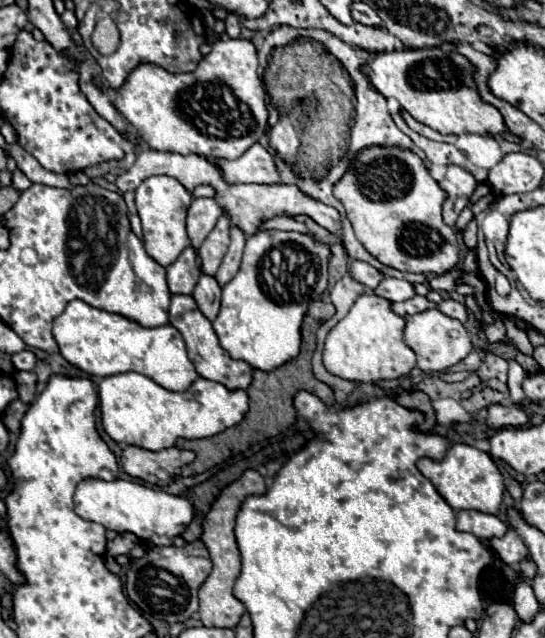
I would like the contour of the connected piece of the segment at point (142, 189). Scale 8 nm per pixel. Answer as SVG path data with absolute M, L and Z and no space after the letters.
M153 175L143 179L141 185L135 189L135 205L143 225L147 253L163 267L171 265L171 261L175 261L175 257L179 257L179 253L187 245L191 245L189 235L185 231L185 217L191 205L191 193L175 177Z

